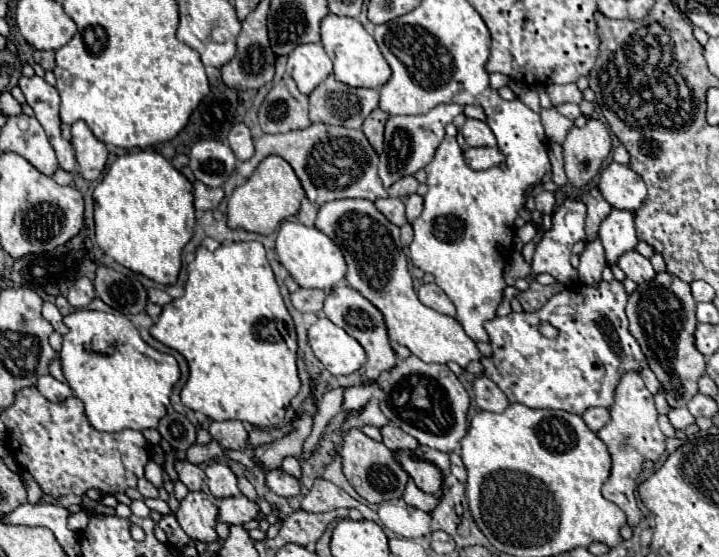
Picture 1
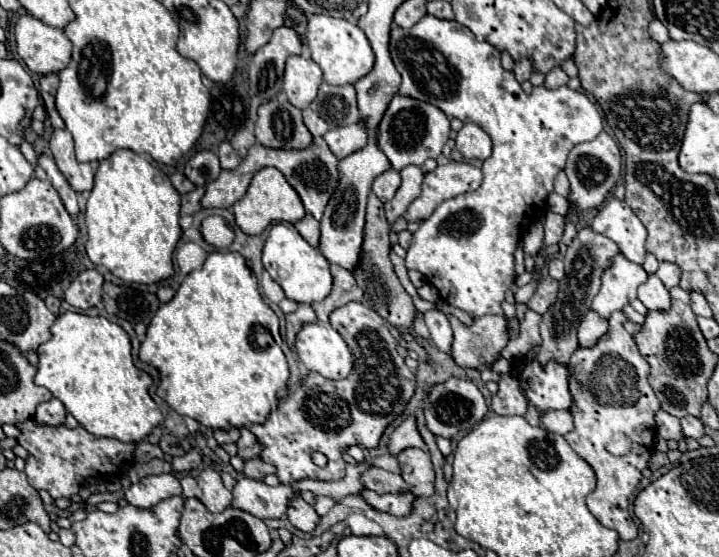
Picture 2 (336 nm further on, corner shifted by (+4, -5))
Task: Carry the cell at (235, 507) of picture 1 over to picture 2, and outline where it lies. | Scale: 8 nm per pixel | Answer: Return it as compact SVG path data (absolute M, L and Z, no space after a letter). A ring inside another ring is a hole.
M241 477L233 487L233 503L231 507L247 511L257 519L281 519L285 517L289 499L295 497L295 489L289 485L269 487L263 481Z

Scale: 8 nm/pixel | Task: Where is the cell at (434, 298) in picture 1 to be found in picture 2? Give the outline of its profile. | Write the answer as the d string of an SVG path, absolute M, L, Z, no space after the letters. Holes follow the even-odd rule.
M427 311L425 313L425 323L427 323L429 335L431 335L431 341L435 343L435 347L439 351L449 353L453 335L451 335L451 325L449 325L447 315L441 313L441 311Z

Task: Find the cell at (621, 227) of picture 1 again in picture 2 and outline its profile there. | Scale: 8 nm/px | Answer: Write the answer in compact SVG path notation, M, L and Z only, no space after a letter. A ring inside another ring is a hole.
M617 253L603 271L603 285L593 299L591 309L595 309L601 317L609 317L637 297L637 287L645 279L647 273L641 265L629 261L623 253Z

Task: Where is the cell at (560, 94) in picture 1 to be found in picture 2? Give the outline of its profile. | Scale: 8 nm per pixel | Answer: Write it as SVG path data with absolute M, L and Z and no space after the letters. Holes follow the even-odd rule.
M555 67L551 73L547 73L547 77L545 77L545 87L547 89L557 89L557 87L561 87L561 85L567 85L569 83L569 77L567 77L567 73L561 69L561 67Z

